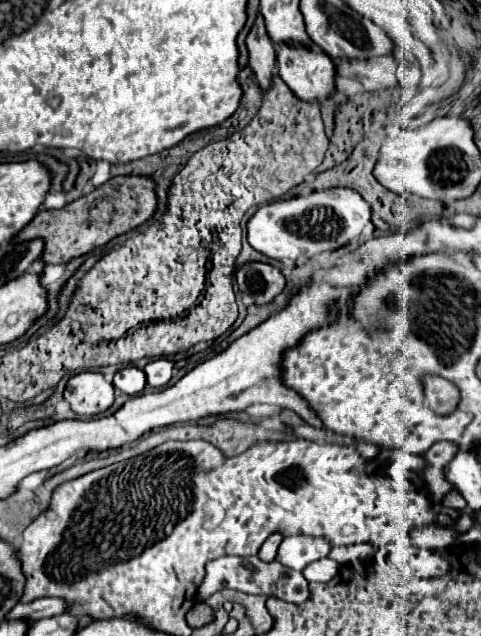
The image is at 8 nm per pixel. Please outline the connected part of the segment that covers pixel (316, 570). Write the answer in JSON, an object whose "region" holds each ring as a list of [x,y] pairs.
{"region":[[[324,557],[324,559],[318,559],[318,561],[310,563],[310,565],[306,565],[302,573],[304,573],[304,577],[308,581],[326,583],[326,581],[330,581],[336,575],[336,569],[338,569],[338,563],[334,563],[332,559]]]}

